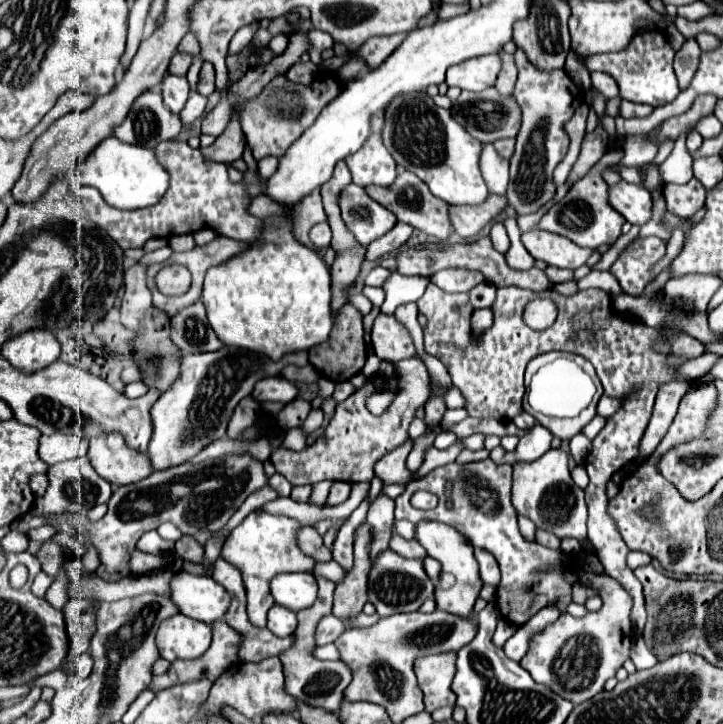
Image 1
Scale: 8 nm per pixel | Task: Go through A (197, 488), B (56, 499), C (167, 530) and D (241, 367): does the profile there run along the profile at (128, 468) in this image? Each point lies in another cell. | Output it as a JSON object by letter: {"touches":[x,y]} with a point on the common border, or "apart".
{"A":{"touches":[135,482]},"B":{"touches":[98,473]},"C":"apart","D":{"touches":[150,462]}}

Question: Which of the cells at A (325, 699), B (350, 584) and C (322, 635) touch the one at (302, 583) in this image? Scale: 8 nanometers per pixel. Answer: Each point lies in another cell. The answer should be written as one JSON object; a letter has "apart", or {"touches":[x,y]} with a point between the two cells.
{"A":{"touches":[315,598]},"B":"apart","C":"apart"}

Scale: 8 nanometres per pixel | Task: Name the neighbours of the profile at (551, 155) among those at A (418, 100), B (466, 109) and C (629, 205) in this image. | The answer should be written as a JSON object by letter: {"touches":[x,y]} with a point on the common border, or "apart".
{"A":{"touches":[508,177]},"B":{"touches":[521,114]},"C":"apart"}

